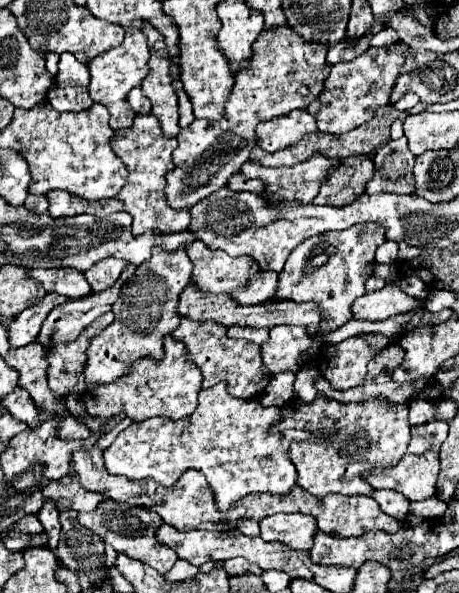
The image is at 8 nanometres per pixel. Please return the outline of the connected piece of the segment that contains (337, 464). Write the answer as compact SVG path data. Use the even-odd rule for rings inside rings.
M317 395L311 403L305 403L297 397L293 397L291 401L287 401L283 407L283 417L271 427L273 431L285 431L291 427L301 427L305 431L313 431L315 439L313 441L293 441L291 449L289 449L289 457L291 463L297 469L297 485L301 485L305 491L309 491L315 497L325 497L329 493L341 493L341 495L371 495L373 487L369 487L369 483L363 481L361 473L369 471L377 465L389 465L389 463L397 463L397 459L401 459L401 455L407 449L409 443L409 407L405 403L399 405L391 405L389 399L379 399L379 397L371 397L367 401L361 403L337 403L325 395ZM329 433L335 433L335 439L327 439Z

